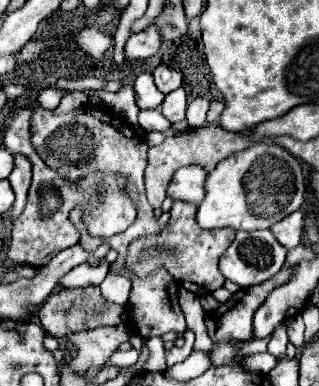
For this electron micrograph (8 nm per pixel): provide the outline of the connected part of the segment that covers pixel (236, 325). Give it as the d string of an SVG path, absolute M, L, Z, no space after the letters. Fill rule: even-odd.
M284 267L276 277L272 277L272 281L264 281L264 285L252 287L252 289L240 289L238 293L234 293L226 303L222 303L216 311L206 315L206 327L208 327L208 335L212 341L248 341L254 337L252 331L252 315L254 311L260 307L260 303L266 299L266 295L278 287L284 285L292 275L292 267Z

